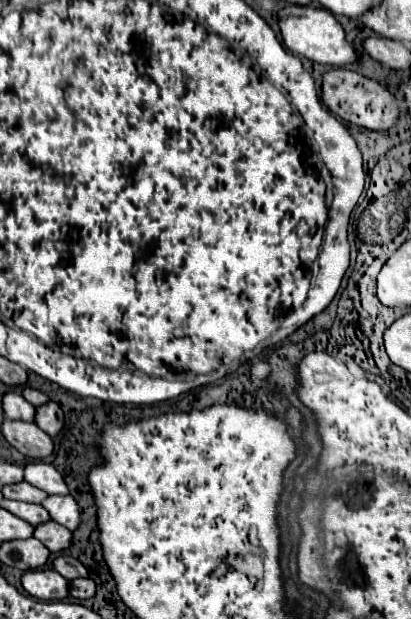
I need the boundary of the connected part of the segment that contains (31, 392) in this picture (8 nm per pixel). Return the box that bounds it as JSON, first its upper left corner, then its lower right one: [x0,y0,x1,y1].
[22,387,48,407]

